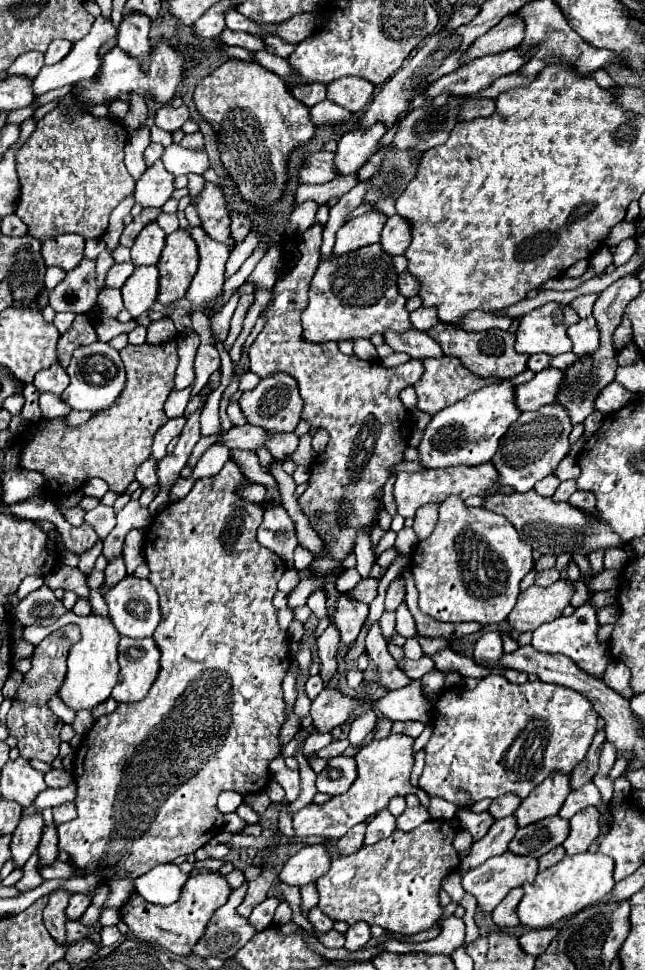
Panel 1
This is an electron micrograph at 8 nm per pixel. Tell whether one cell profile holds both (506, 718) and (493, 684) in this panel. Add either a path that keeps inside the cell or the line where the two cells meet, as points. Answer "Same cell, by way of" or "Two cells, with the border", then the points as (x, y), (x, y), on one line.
Same cell, by way of (489, 703)

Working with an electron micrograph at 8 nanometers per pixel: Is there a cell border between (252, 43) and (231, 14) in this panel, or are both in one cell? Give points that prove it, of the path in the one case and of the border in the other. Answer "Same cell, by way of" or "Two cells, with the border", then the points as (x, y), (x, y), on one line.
Two cells, with the border (226, 27), (228, 27), (228, 29), (231, 29), (232, 31), (245, 31), (246, 33), (255, 34), (256, 36), (259, 36)

